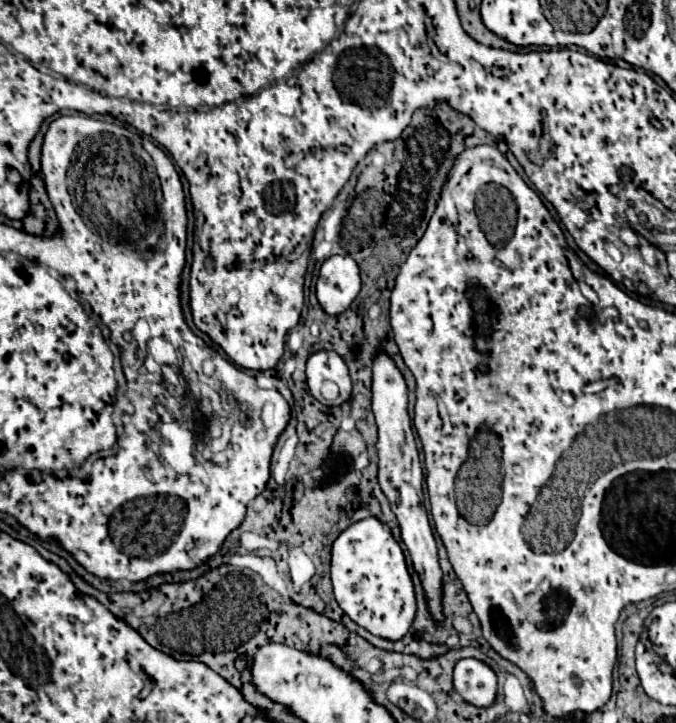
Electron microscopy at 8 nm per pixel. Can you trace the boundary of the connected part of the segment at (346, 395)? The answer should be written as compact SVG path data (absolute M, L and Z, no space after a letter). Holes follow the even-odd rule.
M318 351L312 353L308 363L306 363L306 377L308 377L308 387L314 399L328 407L338 407L350 399L352 393L352 381L348 367L344 359L336 351ZM324 381L334 381L340 387L340 395L334 401L326 401L320 393L320 387Z

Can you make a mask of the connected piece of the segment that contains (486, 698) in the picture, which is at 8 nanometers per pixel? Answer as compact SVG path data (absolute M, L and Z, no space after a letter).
M460 659L456 663L453 685L464 701L476 707L488 707L496 699L496 673L476 659Z

